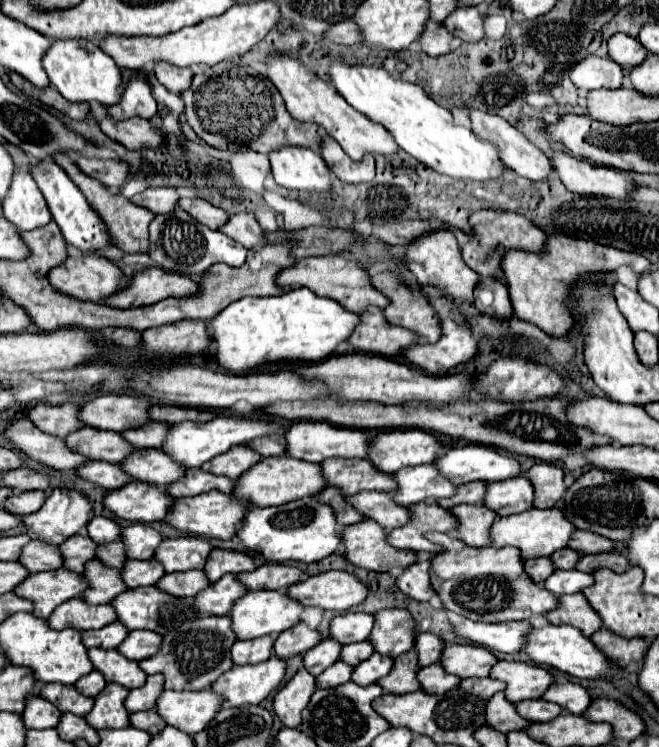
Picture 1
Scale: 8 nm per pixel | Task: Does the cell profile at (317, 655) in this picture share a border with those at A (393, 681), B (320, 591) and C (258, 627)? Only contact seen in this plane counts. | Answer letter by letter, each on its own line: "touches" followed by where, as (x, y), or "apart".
A: apart
B: apart
C: apart

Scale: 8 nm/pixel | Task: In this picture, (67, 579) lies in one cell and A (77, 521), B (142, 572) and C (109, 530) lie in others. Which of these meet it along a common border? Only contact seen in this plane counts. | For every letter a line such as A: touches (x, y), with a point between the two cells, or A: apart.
A: apart
B: apart
C: apart

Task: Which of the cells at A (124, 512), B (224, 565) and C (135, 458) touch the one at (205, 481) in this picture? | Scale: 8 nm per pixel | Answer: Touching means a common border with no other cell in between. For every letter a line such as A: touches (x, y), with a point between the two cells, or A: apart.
A: touches (168, 494)
B: apart
C: touches (177, 479)

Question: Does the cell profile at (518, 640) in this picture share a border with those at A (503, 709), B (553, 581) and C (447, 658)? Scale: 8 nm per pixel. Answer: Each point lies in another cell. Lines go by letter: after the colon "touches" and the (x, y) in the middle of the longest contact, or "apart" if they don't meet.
A: apart
B: apart
C: touches (483, 647)

